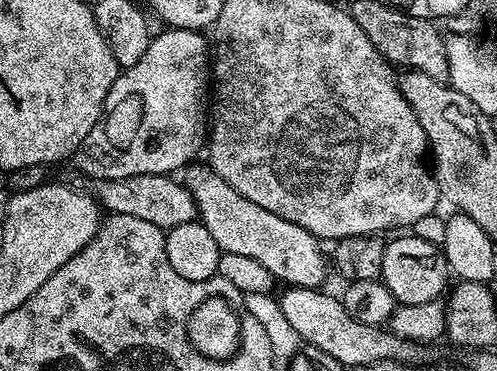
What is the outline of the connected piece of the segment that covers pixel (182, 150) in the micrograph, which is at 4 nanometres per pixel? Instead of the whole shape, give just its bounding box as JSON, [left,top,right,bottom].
[72,28,211,180]

